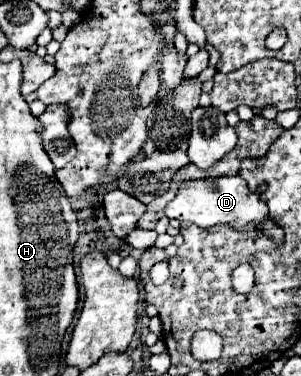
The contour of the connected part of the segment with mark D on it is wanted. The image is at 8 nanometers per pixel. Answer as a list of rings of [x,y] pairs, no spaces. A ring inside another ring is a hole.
[[[221,176],[221,178],[205,178],[205,180],[191,180],[181,184],[177,196],[167,206],[167,218],[179,222],[193,222],[197,226],[209,228],[217,224],[225,224],[233,230],[241,230],[249,224],[259,228],[263,236],[267,236],[275,246],[283,246],[283,228],[271,220],[267,214],[267,204],[259,198],[259,194],[251,192],[247,182],[241,176]]]

